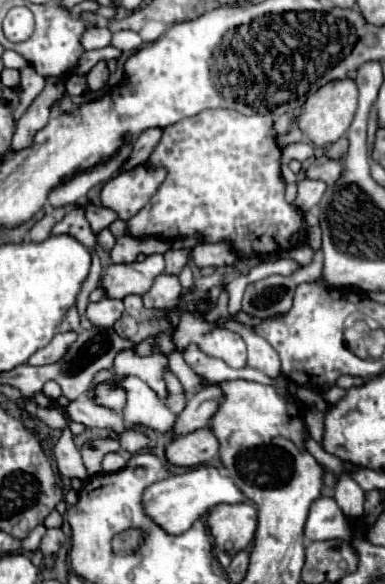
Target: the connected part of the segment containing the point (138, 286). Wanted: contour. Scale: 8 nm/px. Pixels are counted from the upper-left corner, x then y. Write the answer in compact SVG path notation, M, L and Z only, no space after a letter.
M148 255L144 261L130 265L110 265L100 277L100 287L110 299L124 299L126 295L144 295L154 277L164 271L164 255Z

